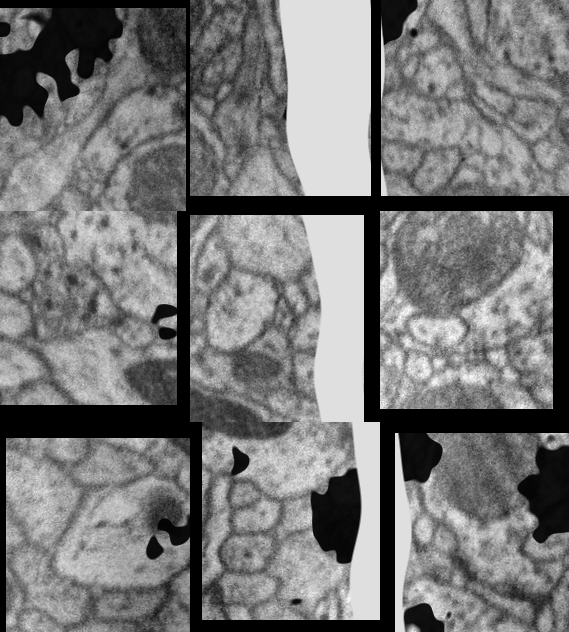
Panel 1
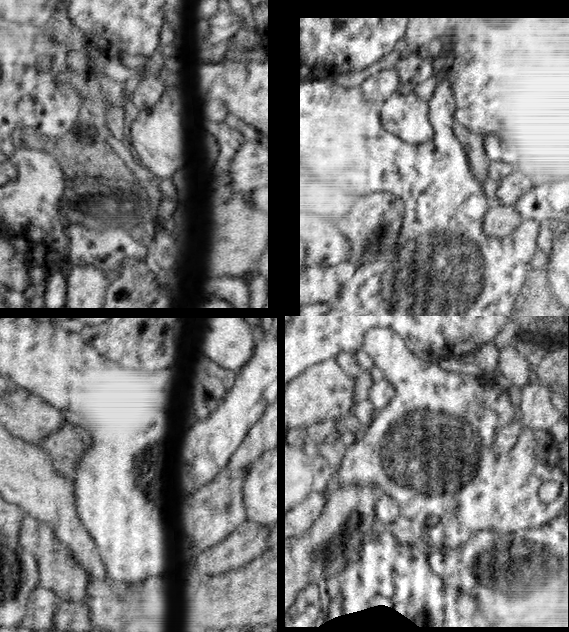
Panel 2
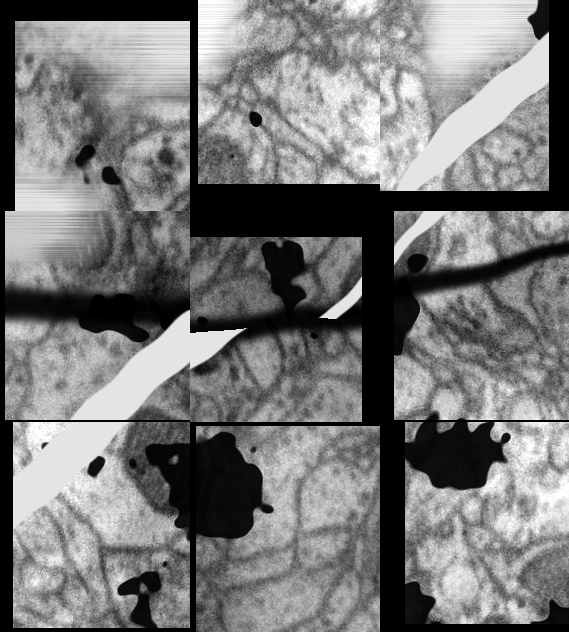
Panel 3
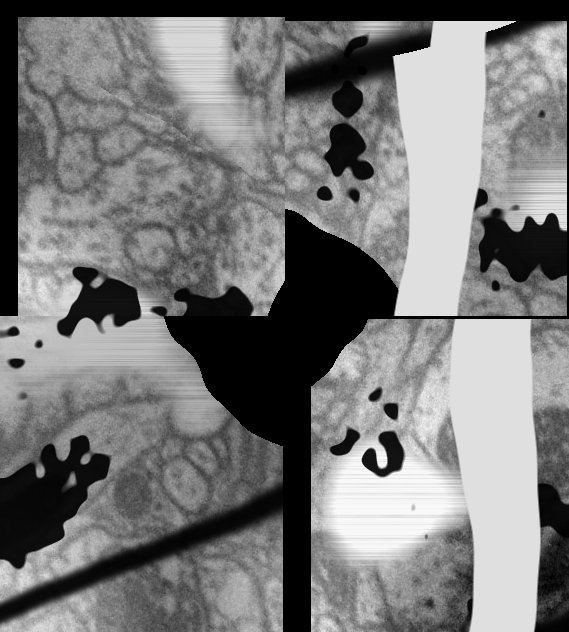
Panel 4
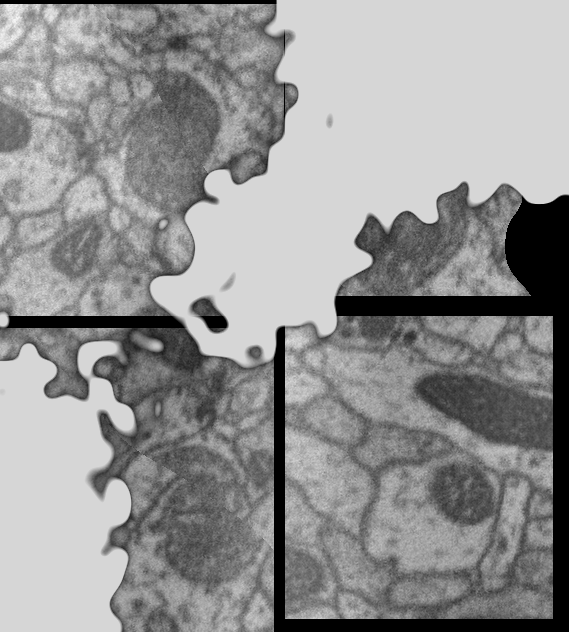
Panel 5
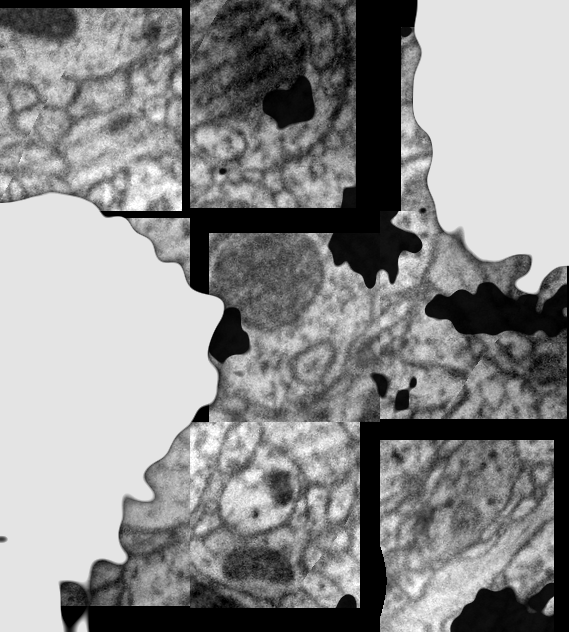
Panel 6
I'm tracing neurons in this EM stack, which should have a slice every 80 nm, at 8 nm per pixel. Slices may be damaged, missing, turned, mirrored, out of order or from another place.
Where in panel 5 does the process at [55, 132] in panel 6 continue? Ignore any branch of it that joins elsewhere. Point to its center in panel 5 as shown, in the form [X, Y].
[536, 568]

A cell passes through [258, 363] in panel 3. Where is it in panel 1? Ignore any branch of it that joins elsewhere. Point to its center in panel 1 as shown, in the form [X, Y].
[235, 316]

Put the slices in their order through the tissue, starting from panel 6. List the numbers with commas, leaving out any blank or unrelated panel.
6, 1, 5, 4, 2, 3

